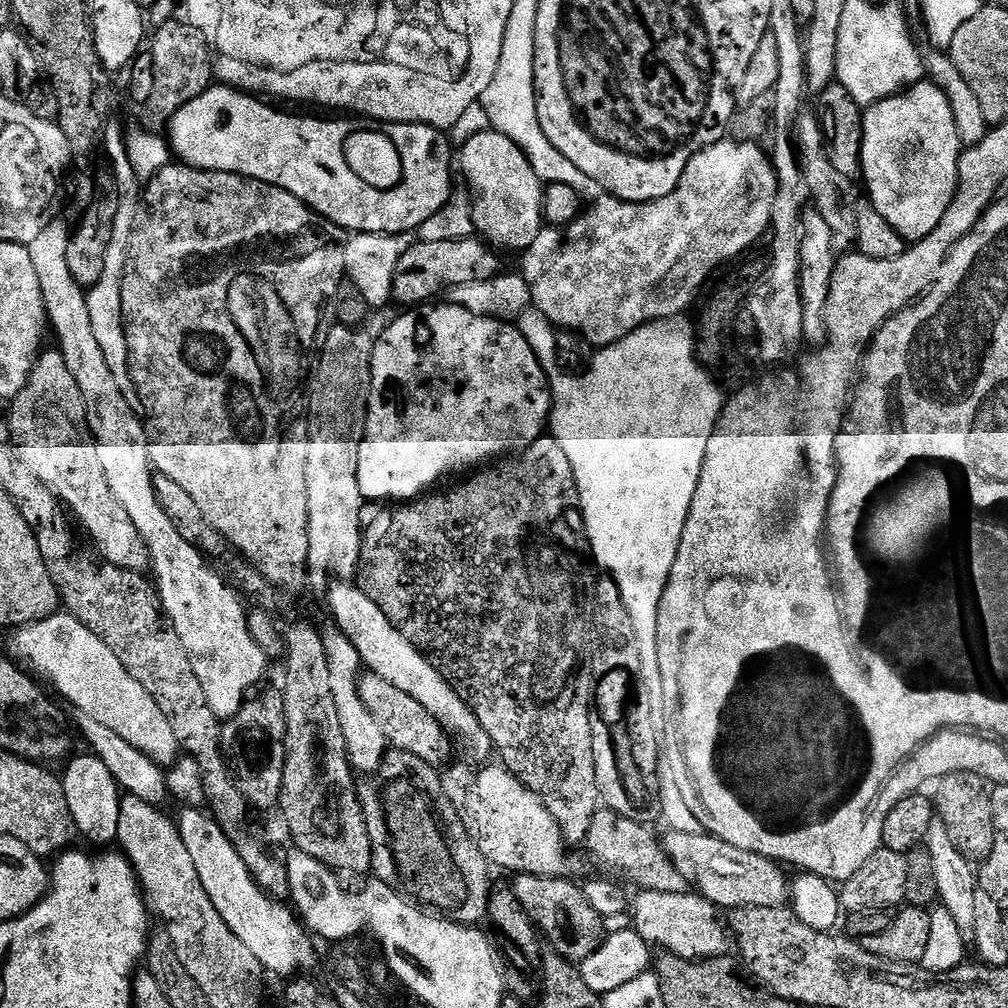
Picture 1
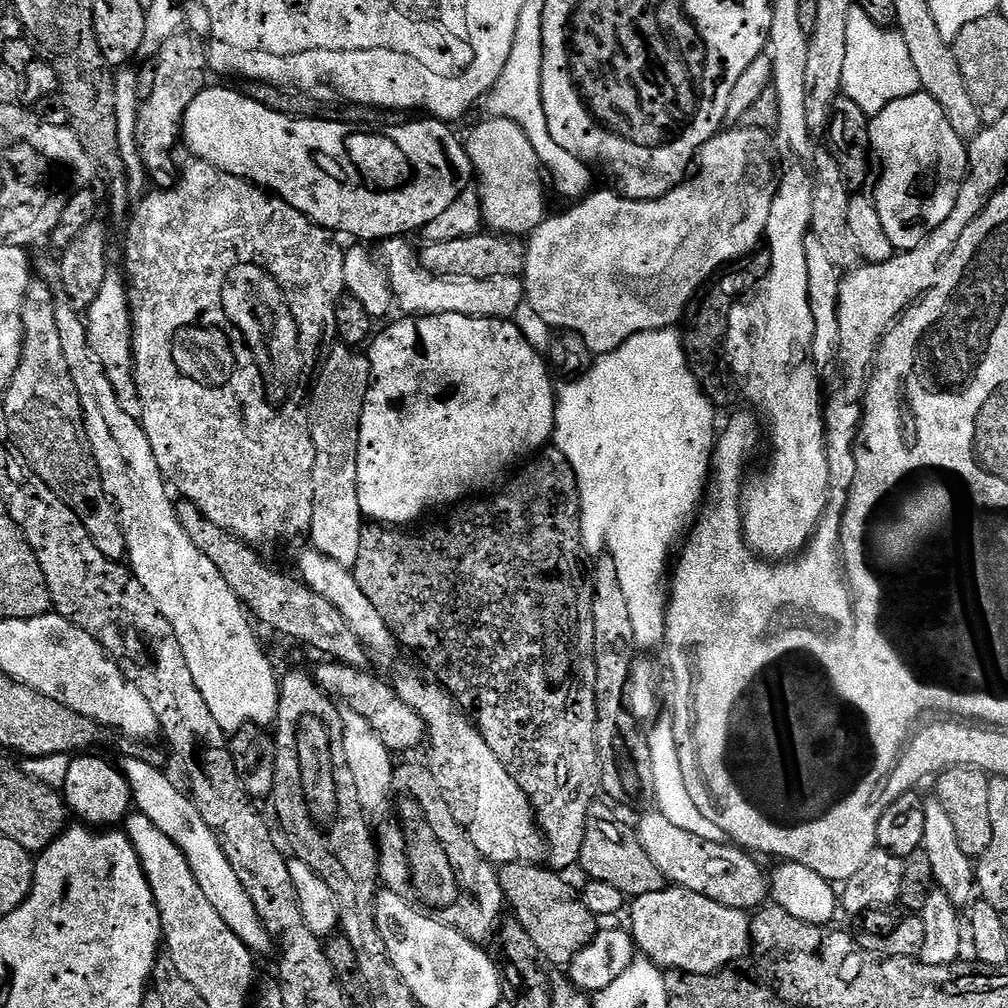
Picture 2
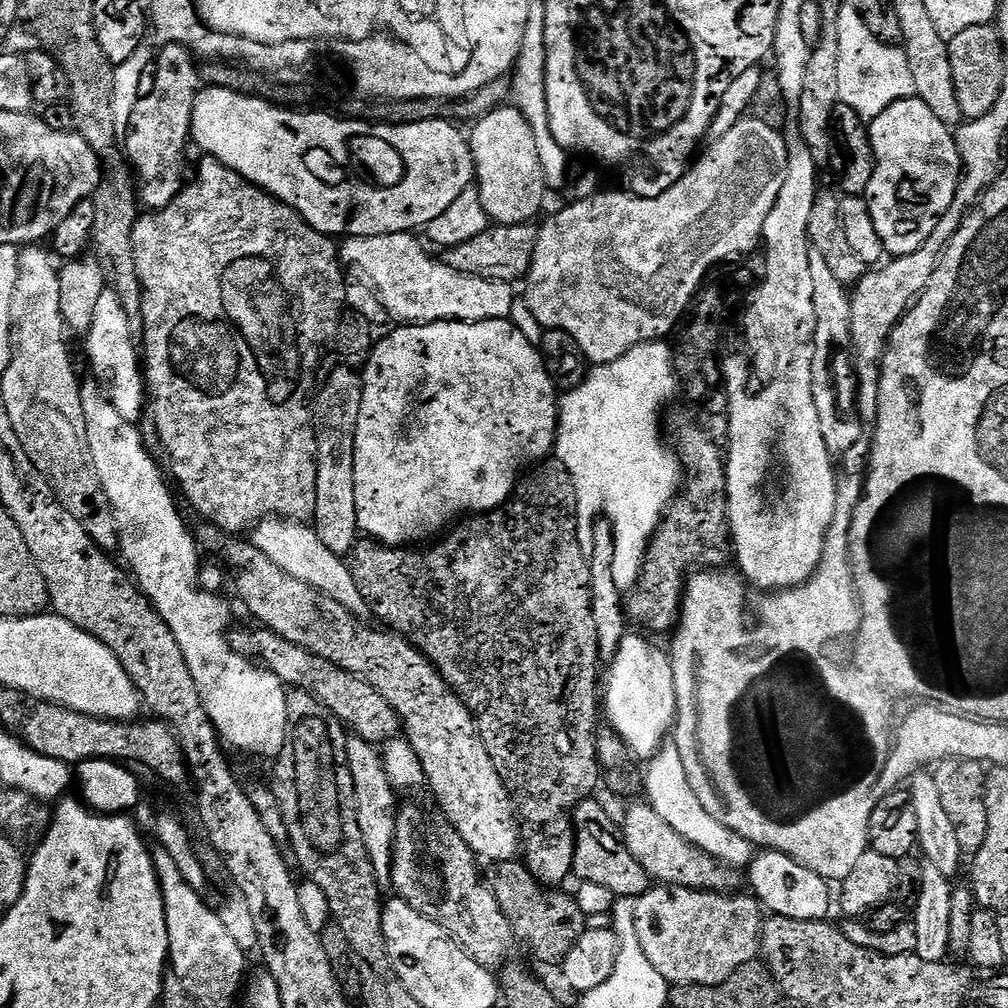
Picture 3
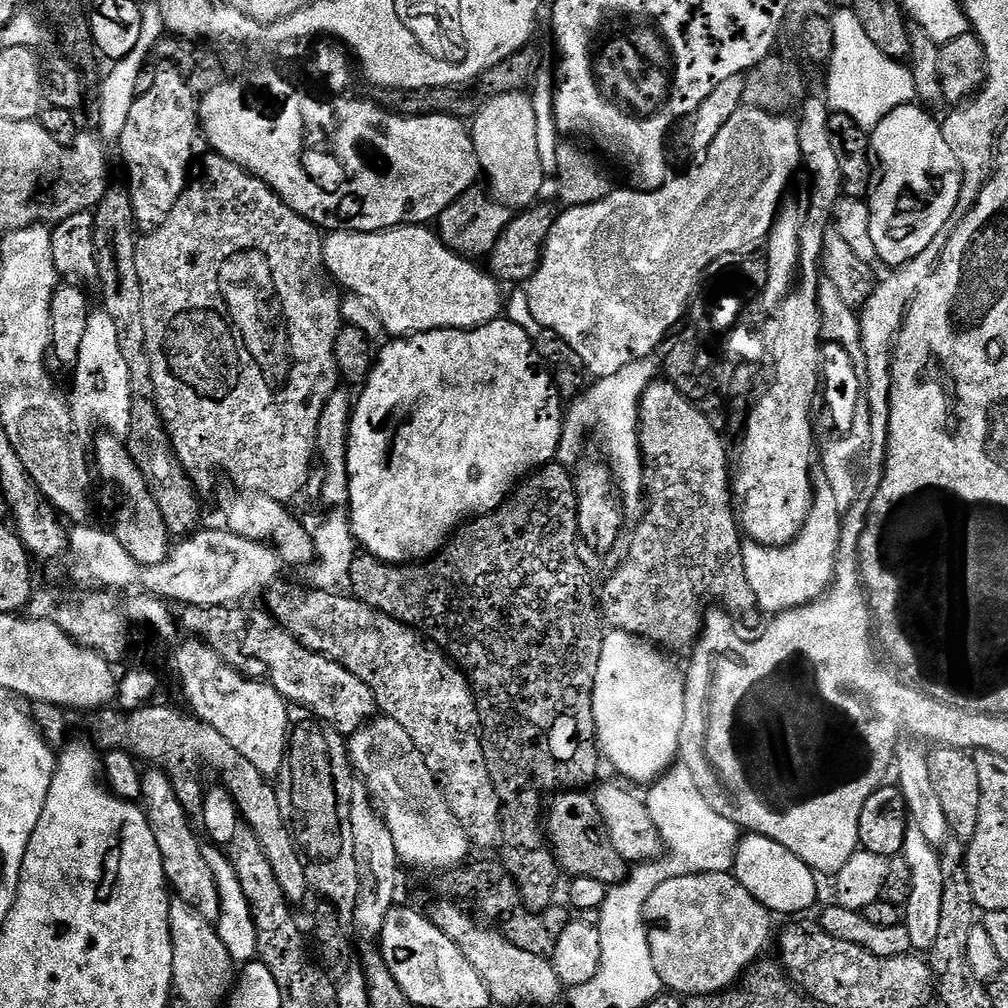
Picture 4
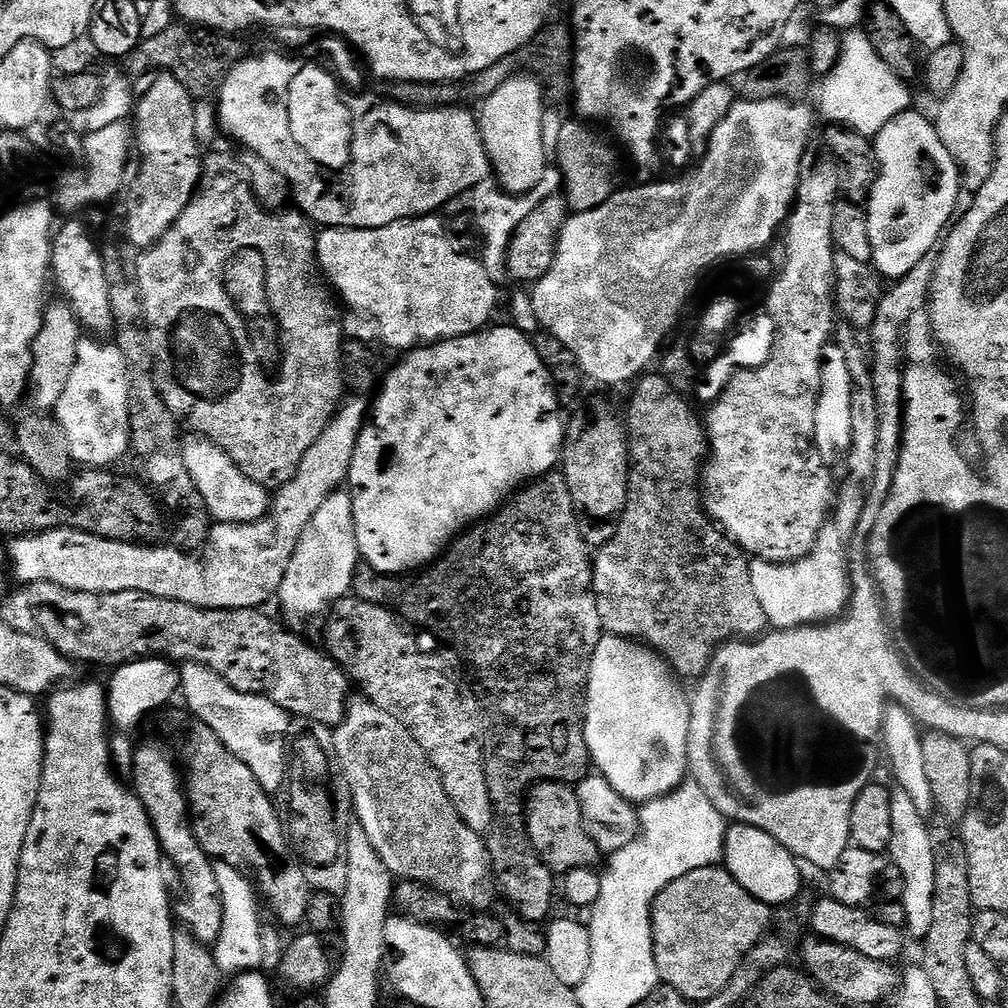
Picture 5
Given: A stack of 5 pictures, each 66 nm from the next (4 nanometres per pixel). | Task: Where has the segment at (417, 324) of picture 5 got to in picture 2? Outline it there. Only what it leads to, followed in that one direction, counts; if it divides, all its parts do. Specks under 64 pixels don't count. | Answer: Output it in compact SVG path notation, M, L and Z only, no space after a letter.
M404 238L385 240L379 245L379 259L388 274L394 304L409 317L437 316L438 314L466 314L491 320L507 320L515 317L525 303L524 281L520 276L495 276L489 280L462 278L461 276L434 276L425 272L414 259L414 248Z

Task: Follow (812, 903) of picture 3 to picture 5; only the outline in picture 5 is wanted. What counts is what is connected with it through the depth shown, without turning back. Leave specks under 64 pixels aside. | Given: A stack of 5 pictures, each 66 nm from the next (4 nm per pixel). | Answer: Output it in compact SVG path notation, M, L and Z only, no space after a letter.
M733 823L729 827L726 838L724 839L724 859L723 867L727 868L729 874L738 881L743 888L754 898L758 898L763 904L769 906L788 905L802 891L800 884L800 868L798 860L792 856L790 850L780 845L775 835L771 831L766 832L765 827L755 824Z

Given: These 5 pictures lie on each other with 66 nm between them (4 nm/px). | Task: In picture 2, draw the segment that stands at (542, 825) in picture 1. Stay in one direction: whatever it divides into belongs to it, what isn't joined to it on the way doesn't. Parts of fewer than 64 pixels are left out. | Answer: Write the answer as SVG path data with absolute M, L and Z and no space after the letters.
M408 672L405 676L398 677L396 682L394 681L394 689L407 708L416 712L421 725L426 729L426 748L428 744L426 767L430 770L434 782L438 782L438 790L442 798L446 800L450 814L454 814L454 822L462 826L470 842L474 842L474 846L483 854L484 859L491 860L493 865L530 864L539 861L545 855L546 845L537 821L534 819L532 802L528 795L518 786L516 779L508 773L506 766L498 762L494 750L486 746L479 727L465 715L456 699L448 693L448 689L440 687L431 679L428 680Z

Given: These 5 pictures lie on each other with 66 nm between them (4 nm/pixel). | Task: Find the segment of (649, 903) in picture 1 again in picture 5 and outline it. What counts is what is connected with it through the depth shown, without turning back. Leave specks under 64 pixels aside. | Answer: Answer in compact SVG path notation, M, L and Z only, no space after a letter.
M717 866L715 868L703 868L702 870L690 870L690 874L686 874L682 878L678 878L674 882L670 882L670 886L666 886L666 890L662 890L662 894L658 894L658 898L652 903L652 945L654 946L654 962L658 966L658 974L661 981L667 987L678 990L678 994L682 994L685 1000L689 1002L701 1002L714 998L723 987L734 977L734 972L738 970L739 964L747 957L750 951L759 939L762 938L764 932L768 929L773 917L773 909L767 904L763 904L758 898L754 898L736 879L729 874L727 868Z

